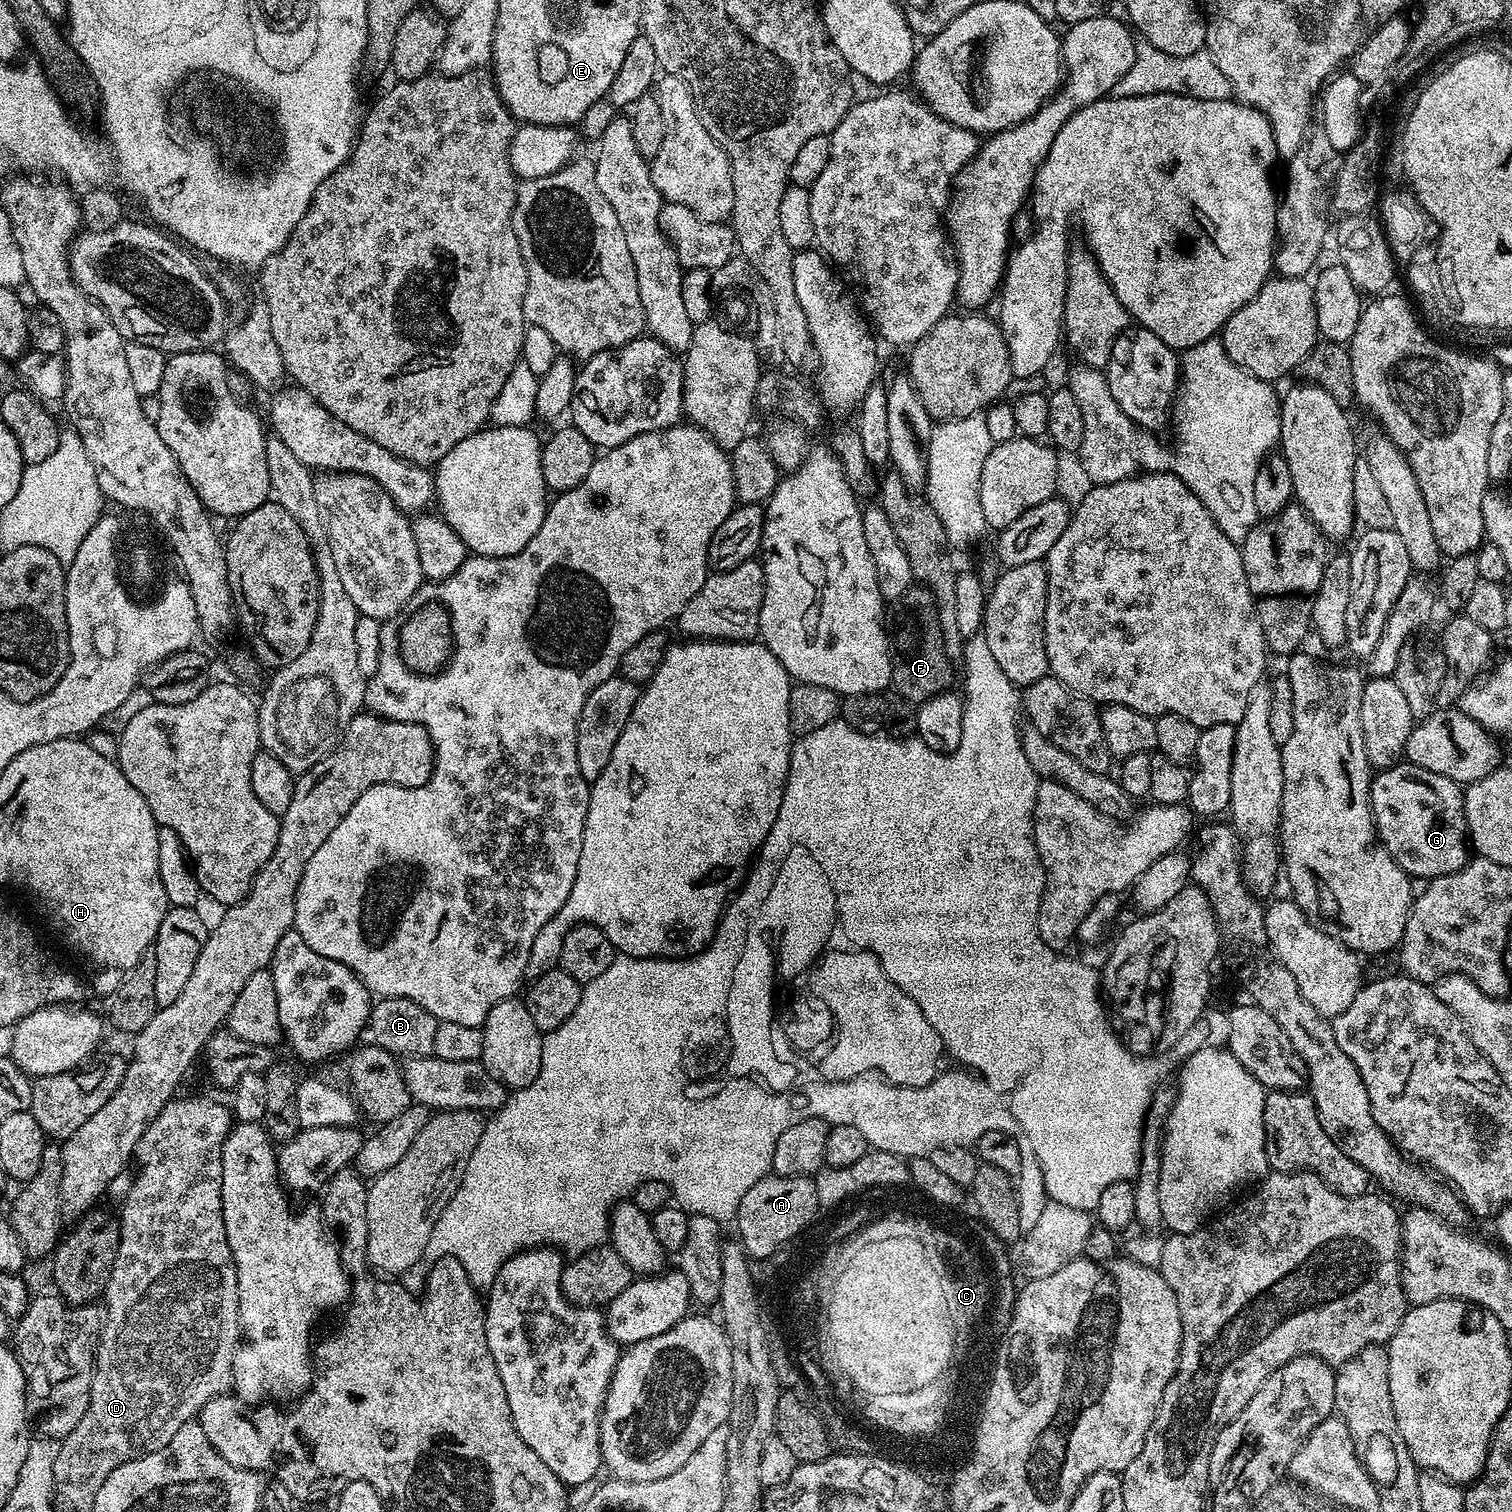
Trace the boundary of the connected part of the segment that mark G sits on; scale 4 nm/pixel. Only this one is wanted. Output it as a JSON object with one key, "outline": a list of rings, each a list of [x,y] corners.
{"outline":[[[1407,762],[1377,771],[1370,780],[1374,832],[1409,877],[1454,874],[1470,859],[1461,785]]]}

